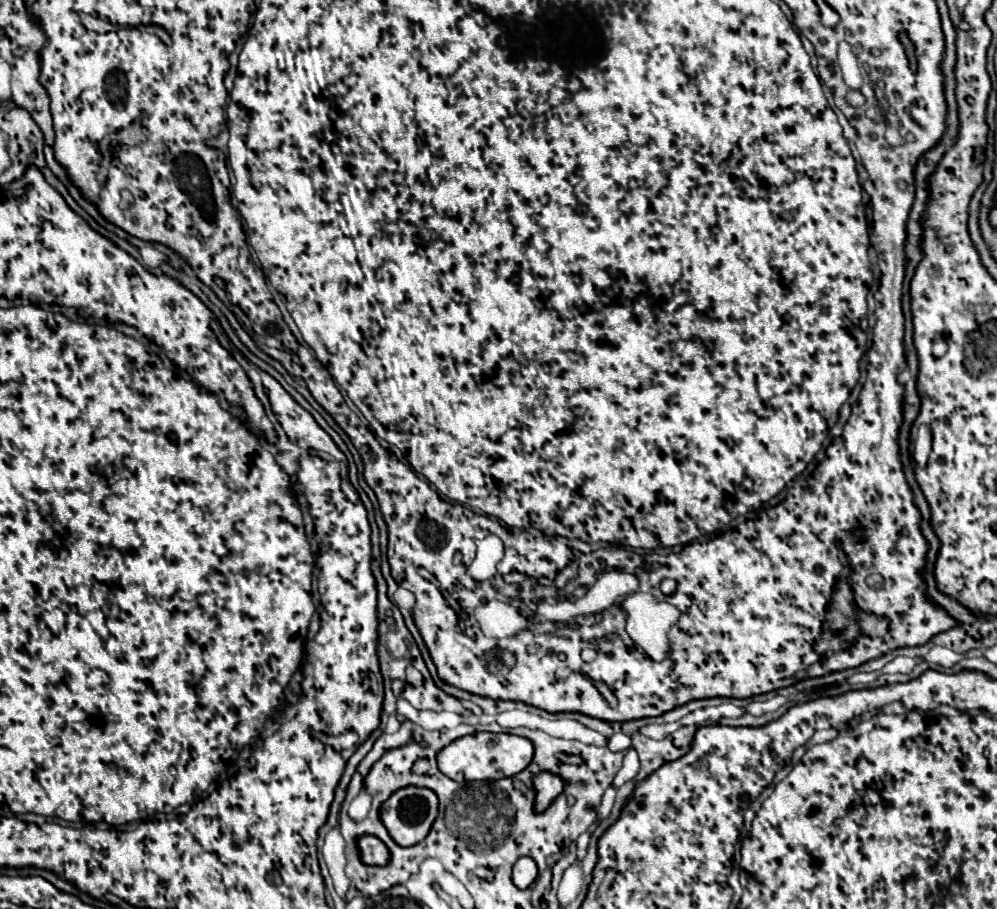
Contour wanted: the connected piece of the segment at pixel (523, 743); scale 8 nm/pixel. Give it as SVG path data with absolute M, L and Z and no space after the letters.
M475 732L471 736L461 736L459 740L453 740L437 754L439 770L455 782L469 782L469 780L509 778L529 766L529 762L533 760L533 744L527 738L513 736L513 734L495 734L499 742L489 748L487 742L491 736L493 734L489 732Z

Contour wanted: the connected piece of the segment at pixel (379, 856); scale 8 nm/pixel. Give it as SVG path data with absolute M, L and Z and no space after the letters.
M359 836L357 848L361 862L367 866L385 866L389 862L389 850L377 836Z

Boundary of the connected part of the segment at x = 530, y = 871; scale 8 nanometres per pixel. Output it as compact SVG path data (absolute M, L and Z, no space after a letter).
M523 856L513 864L513 884L517 888L521 890L529 888L535 882L535 878L537 878L537 864L529 856Z

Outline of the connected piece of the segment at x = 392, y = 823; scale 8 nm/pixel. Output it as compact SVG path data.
M405 786L383 802L379 816L399 846L413 846L429 834L437 818L437 796L429 788Z

